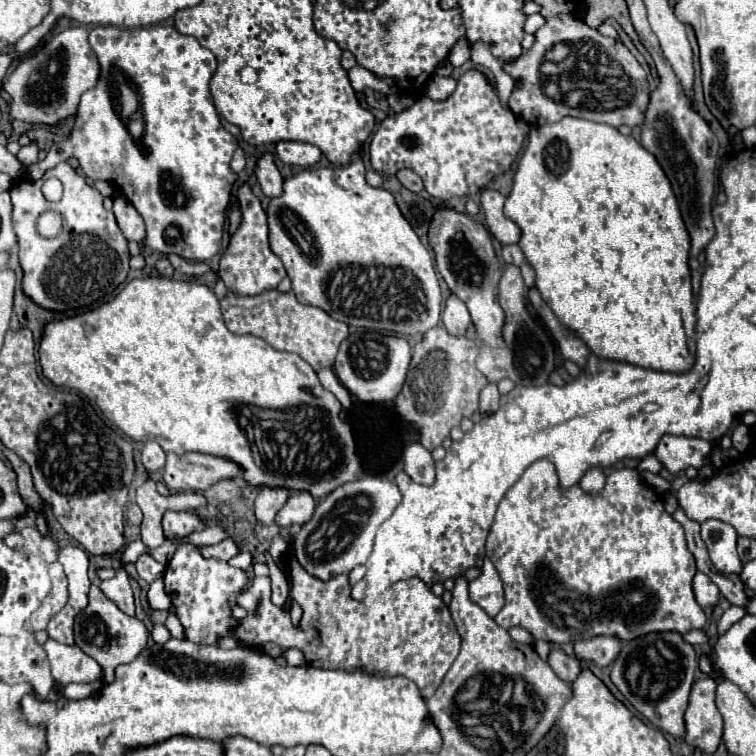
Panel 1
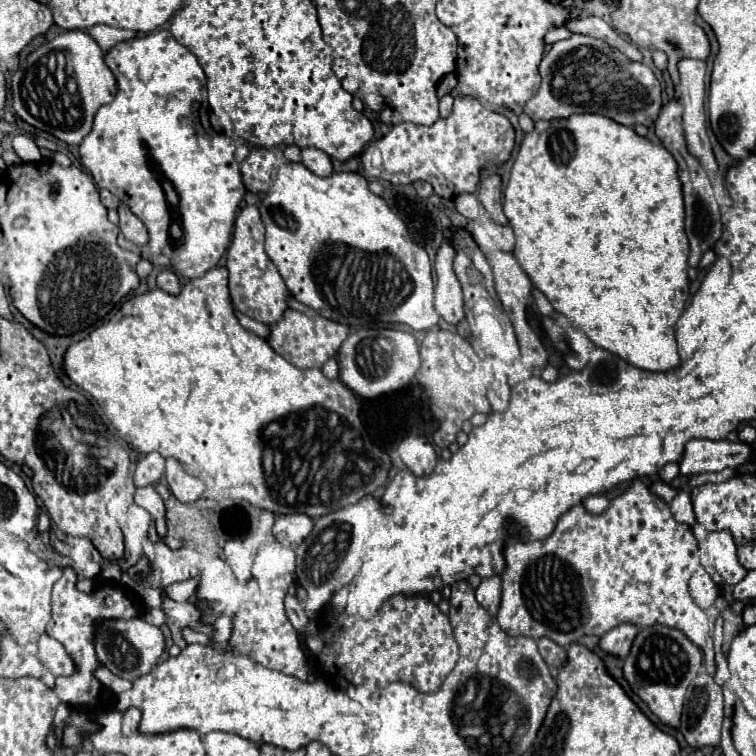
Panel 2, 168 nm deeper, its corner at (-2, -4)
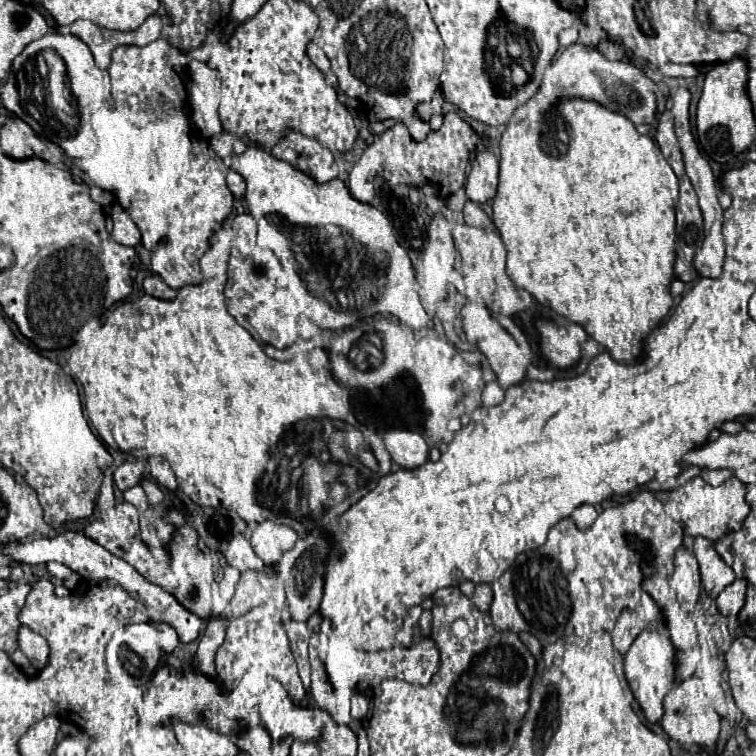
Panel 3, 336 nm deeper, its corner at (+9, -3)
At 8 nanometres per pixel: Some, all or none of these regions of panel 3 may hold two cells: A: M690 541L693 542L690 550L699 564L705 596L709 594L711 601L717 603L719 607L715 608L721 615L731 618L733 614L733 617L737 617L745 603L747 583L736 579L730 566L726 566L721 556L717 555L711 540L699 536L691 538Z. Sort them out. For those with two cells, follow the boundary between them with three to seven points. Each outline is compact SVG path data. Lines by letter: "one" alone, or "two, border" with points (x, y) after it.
A: two, border (735, 578), (715, 597), (714, 601)

